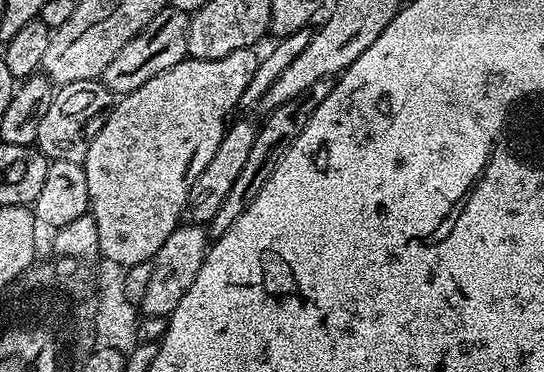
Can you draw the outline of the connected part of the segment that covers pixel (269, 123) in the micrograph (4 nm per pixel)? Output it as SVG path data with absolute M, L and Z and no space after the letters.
M331 78L314 81L310 89L298 93L298 97L290 97L290 101L278 105L263 116L264 124L262 122L259 124L254 145L250 145L250 157L246 157L246 165L242 165L242 173L234 177L234 186L231 187L230 193L226 193L226 201L222 201L222 209L218 209L211 223L207 224L206 230L213 240L221 239L226 229L230 229L230 225L234 225L234 221L242 217L242 213L246 213L250 201L254 201L254 197L262 193L262 185L270 181L270 173L274 173L274 169L279 165L280 156L286 153L286 149L290 149L290 145L294 145L294 141L300 136L310 117L314 117L314 109L318 109L318 105L326 101L326 97L332 92L332 84Z

